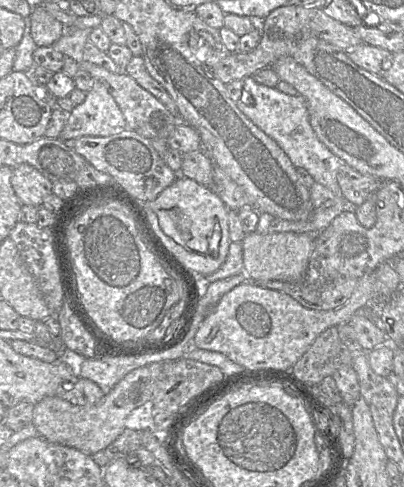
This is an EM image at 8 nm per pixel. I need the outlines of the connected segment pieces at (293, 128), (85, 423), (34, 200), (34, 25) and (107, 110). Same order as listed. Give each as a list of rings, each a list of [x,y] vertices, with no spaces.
[[[251,76],[243,79],[243,90],[252,96],[253,104],[246,105],[239,100],[236,102],[237,108],[280,146],[295,168],[304,168],[316,183],[322,184],[337,197],[345,199],[337,182],[337,174],[348,164],[317,138],[310,124],[306,100],[299,94],[290,96],[276,87],[259,84]]]
[[[154,362],[134,369],[92,406],[73,405],[57,395],[45,397],[34,404],[32,424],[37,429],[39,436],[49,442],[93,455],[105,449],[123,432],[126,428],[126,417],[133,409],[152,400],[155,382],[161,371],[162,362]]]
[[[28,164],[12,169],[11,186],[22,205],[39,207],[52,194],[52,183]]]
[[[35,5],[30,14],[30,33],[37,47],[51,46],[64,35],[66,28],[42,6]]]
[[[93,81],[81,104],[67,114],[59,139],[66,141],[82,136],[105,137],[127,129],[124,116],[107,89]]]

